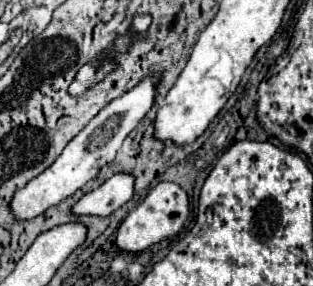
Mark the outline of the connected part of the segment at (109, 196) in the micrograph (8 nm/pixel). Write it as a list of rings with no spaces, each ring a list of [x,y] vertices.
[[[114,174],[96,190],[84,194],[74,206],[74,214],[94,214],[110,216],[120,206],[124,206],[134,194],[134,176],[132,174]]]

